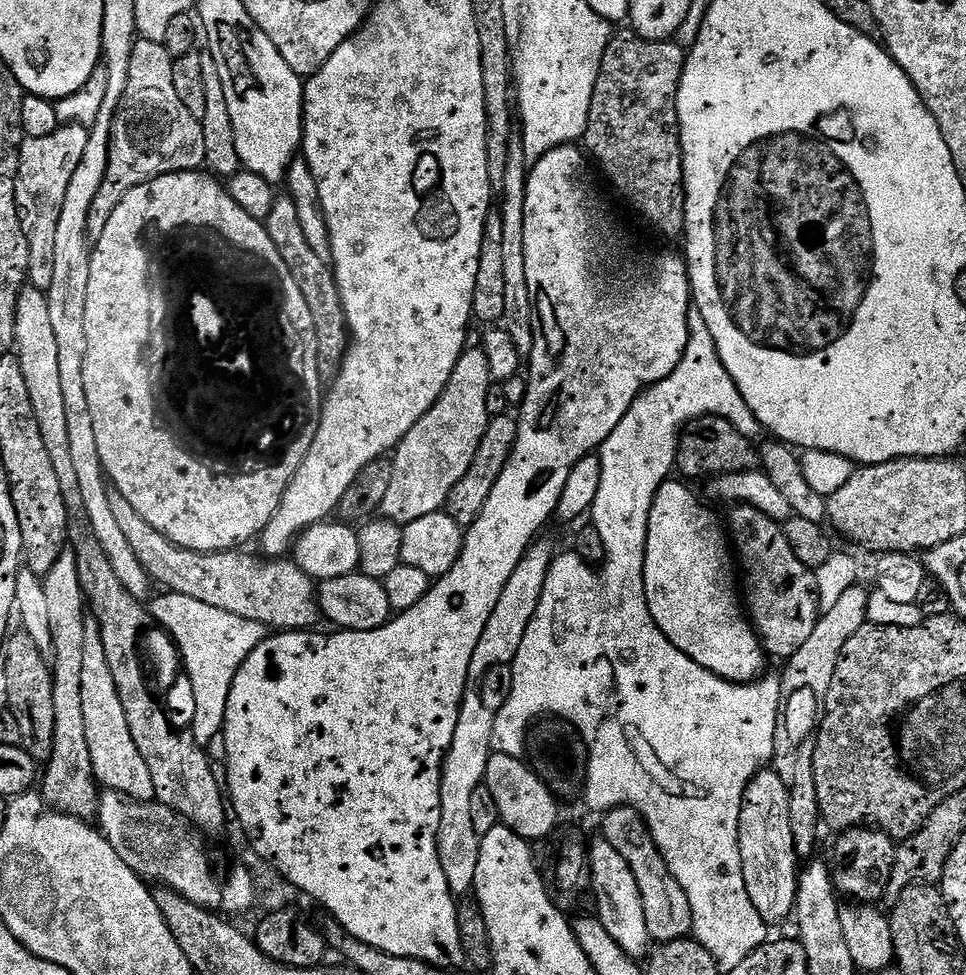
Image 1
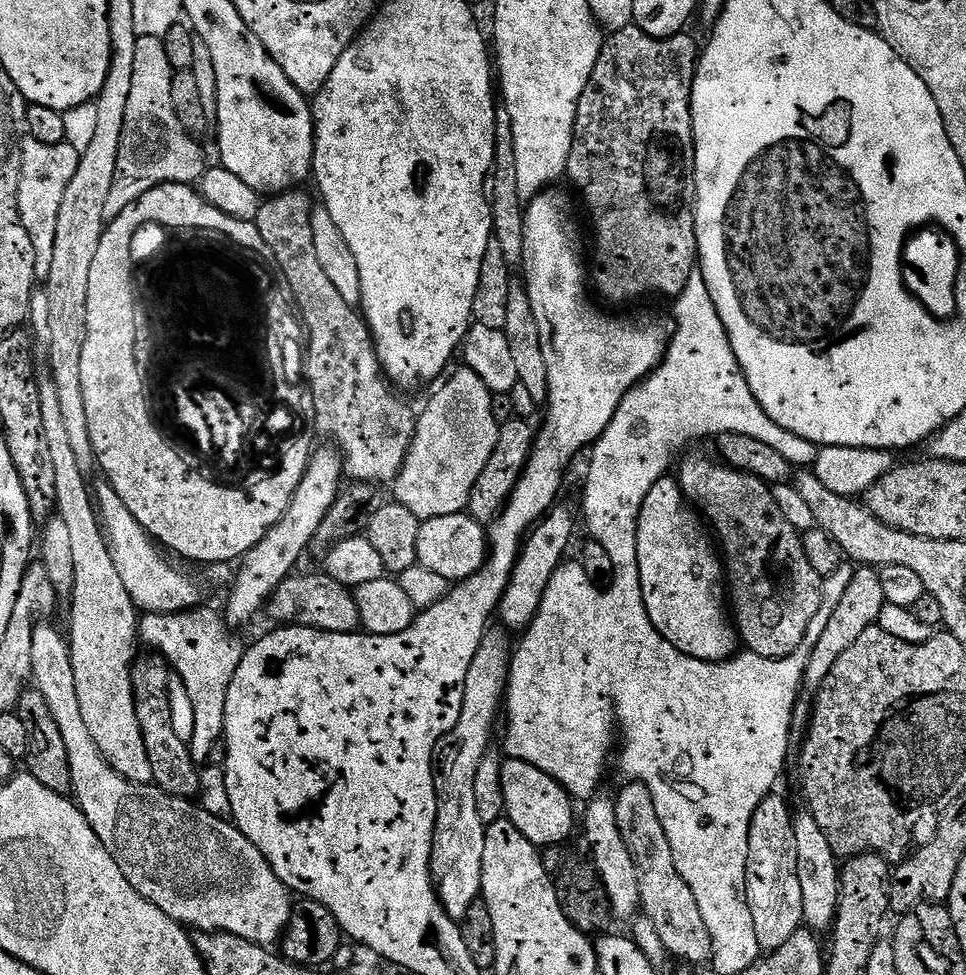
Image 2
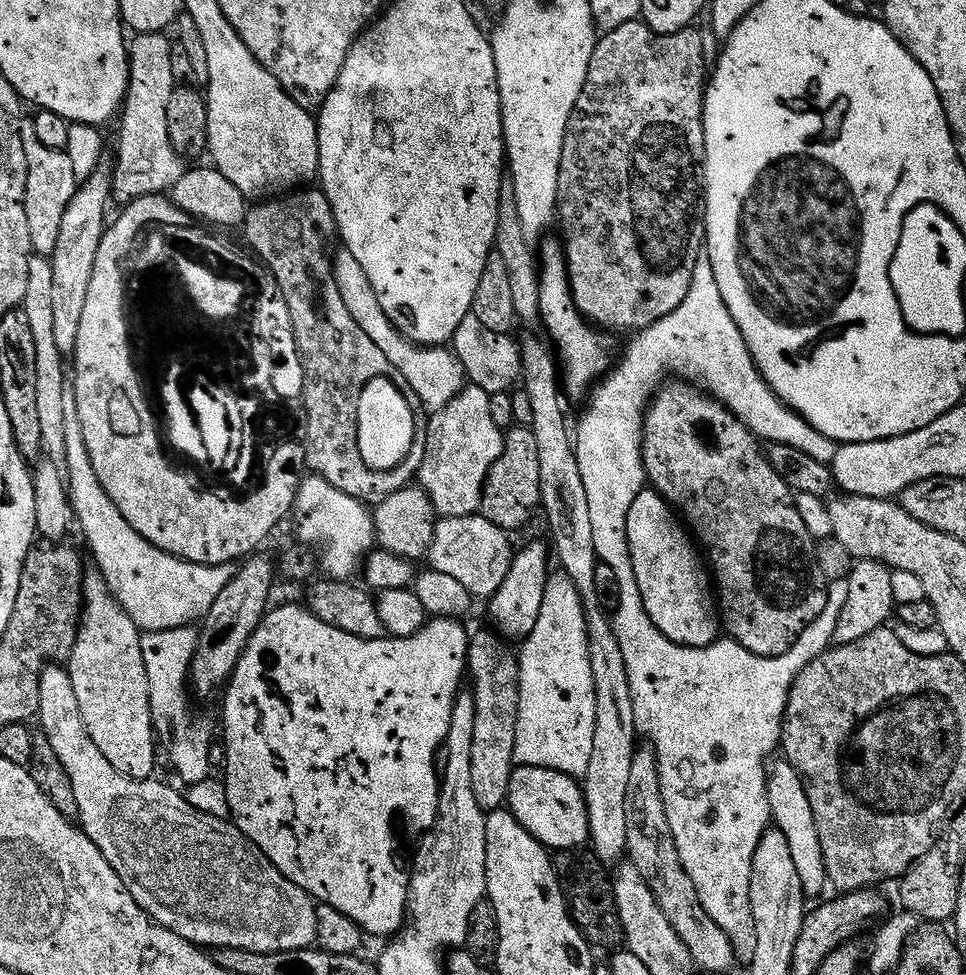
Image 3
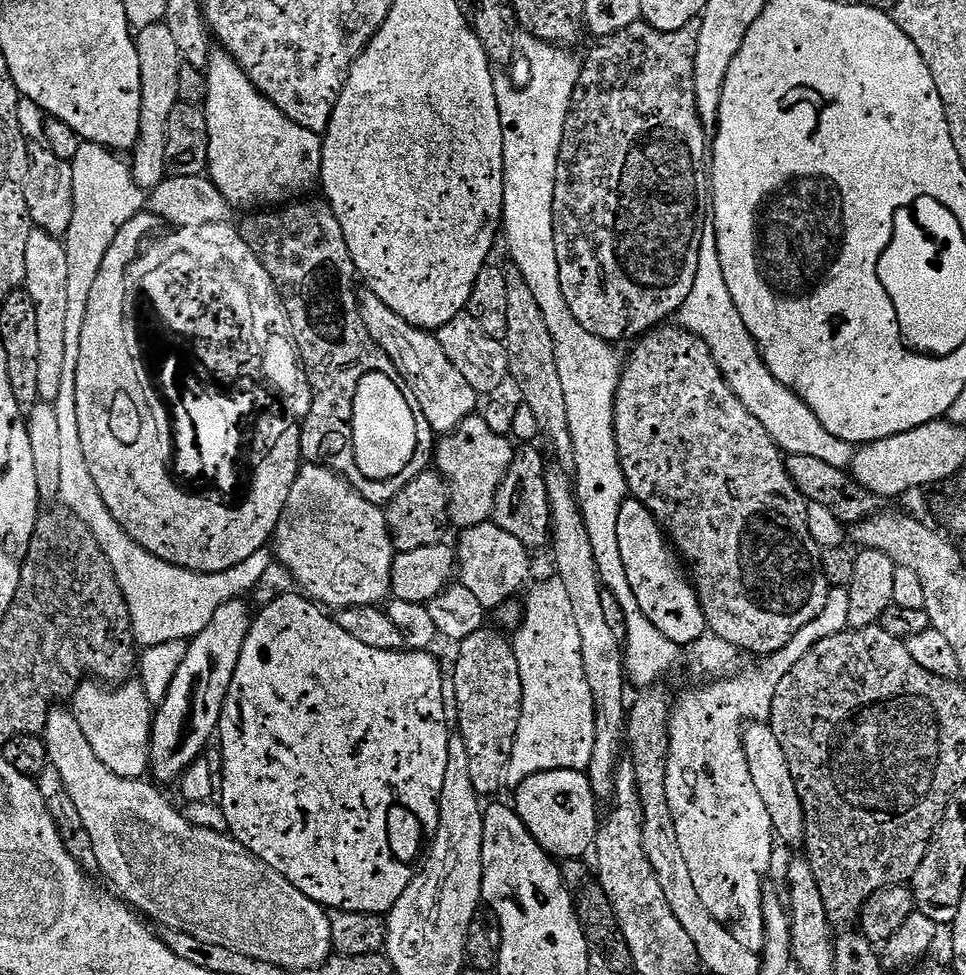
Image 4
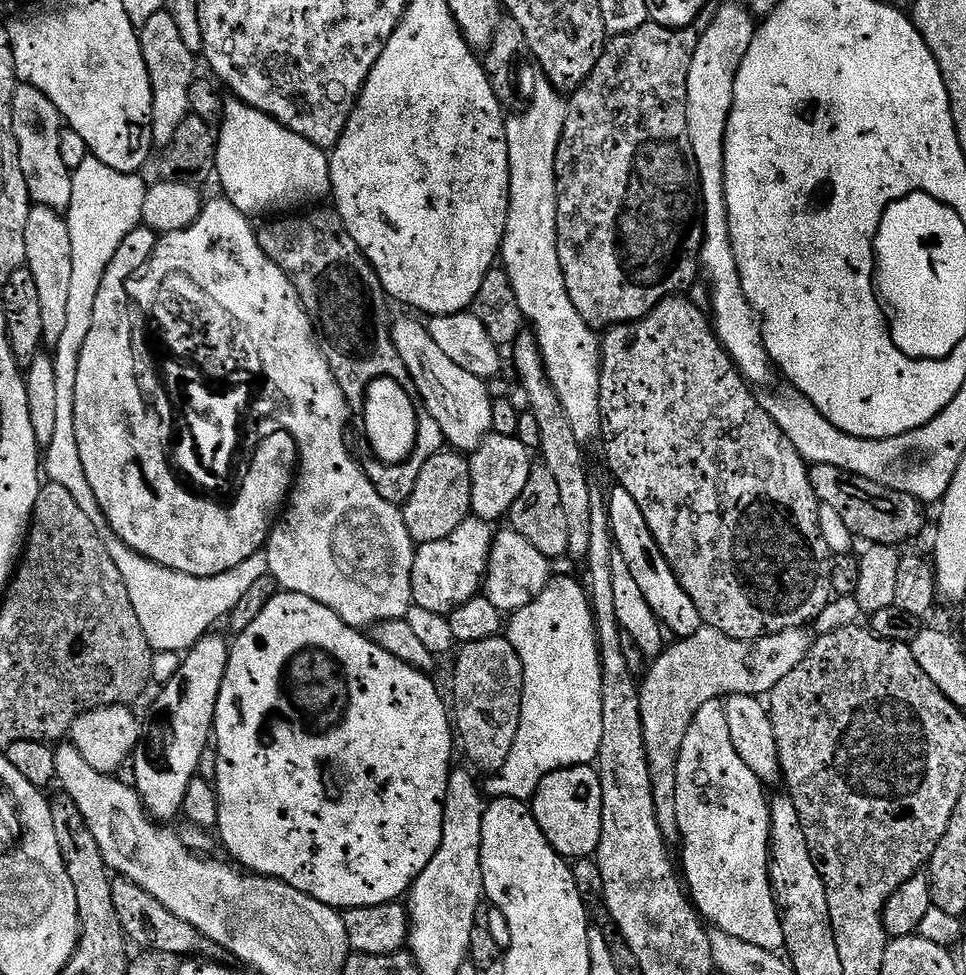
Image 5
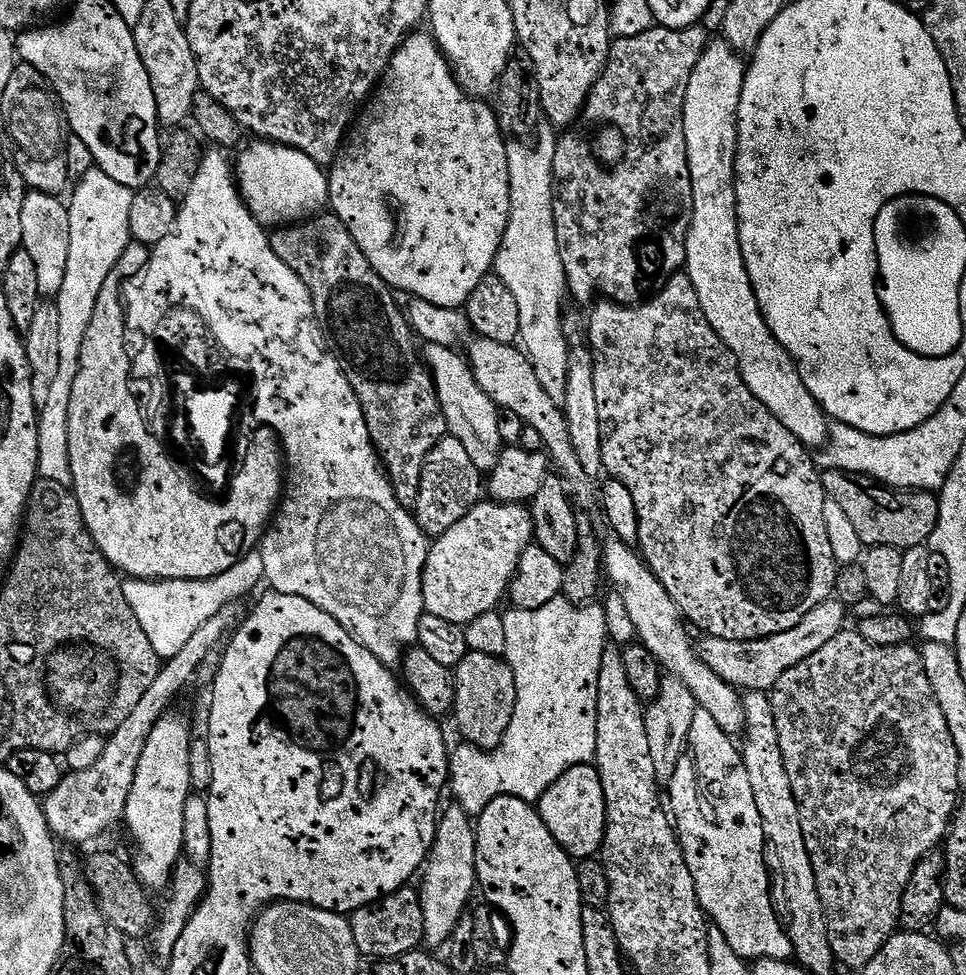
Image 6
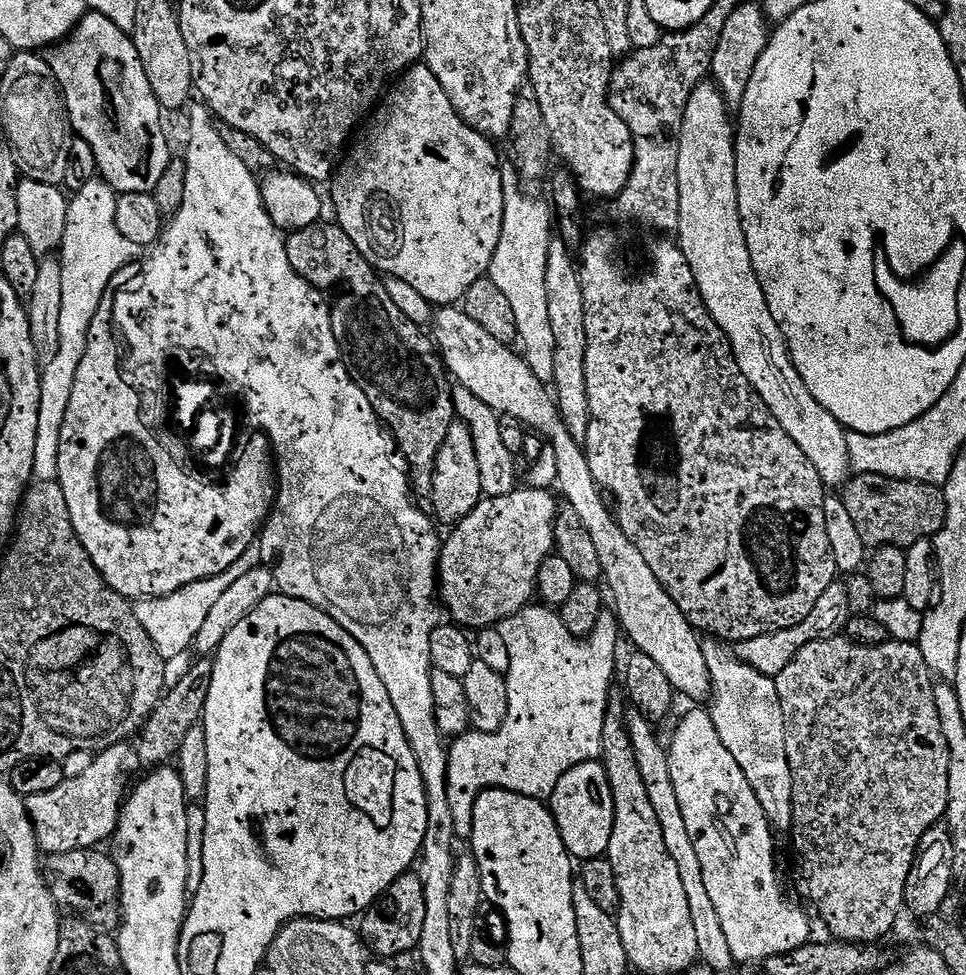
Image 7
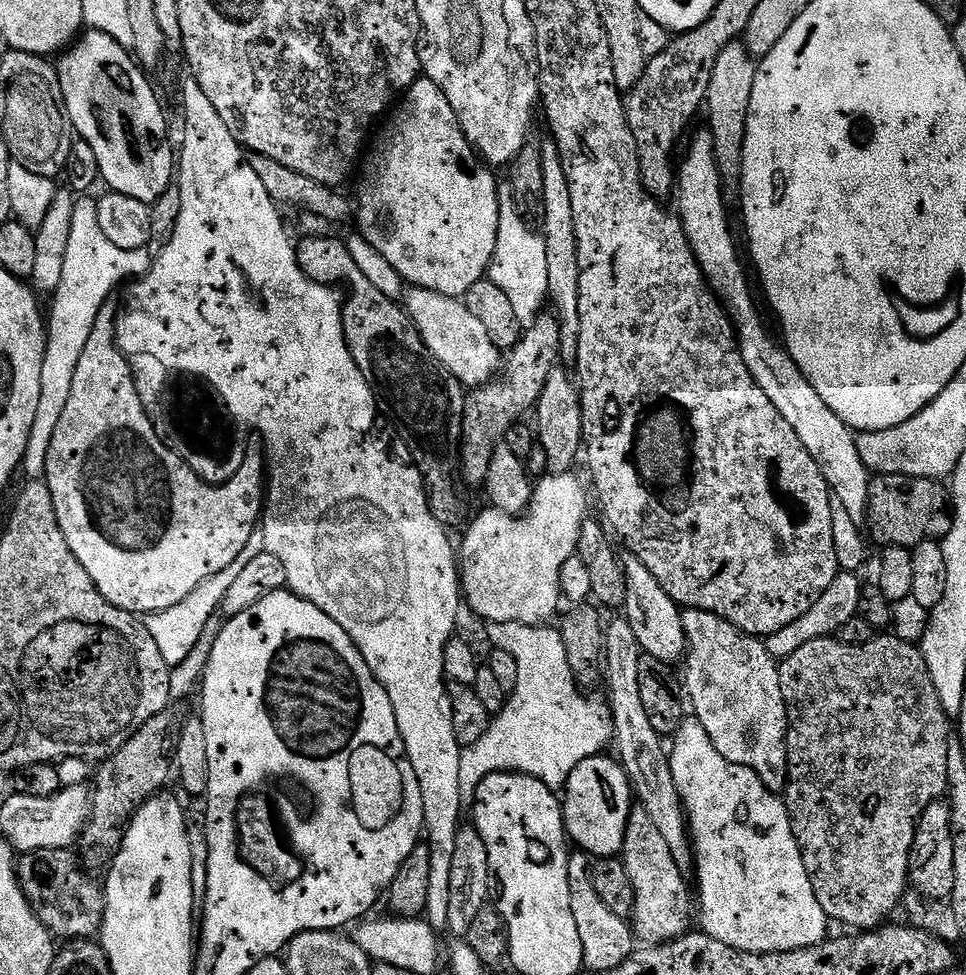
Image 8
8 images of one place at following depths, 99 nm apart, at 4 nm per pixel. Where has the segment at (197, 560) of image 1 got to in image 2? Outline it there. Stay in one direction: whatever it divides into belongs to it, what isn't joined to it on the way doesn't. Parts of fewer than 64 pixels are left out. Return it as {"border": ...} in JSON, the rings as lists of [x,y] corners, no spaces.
{"border":[[[323,571],[316,572],[313,576],[300,576],[293,574],[283,580],[278,586],[276,593],[269,598],[266,605],[267,615],[276,619],[275,623],[280,626],[295,626],[298,628],[317,628],[323,632],[354,632],[361,627],[360,615],[353,589],[348,588],[334,577]]]}

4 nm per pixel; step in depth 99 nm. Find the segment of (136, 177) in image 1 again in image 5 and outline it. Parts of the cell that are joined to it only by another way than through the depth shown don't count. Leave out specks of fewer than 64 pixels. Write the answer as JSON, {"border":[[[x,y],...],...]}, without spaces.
{"border":[[[167,10],[154,14],[154,18],[139,25],[138,35],[152,87],[152,142],[157,149],[163,150],[174,138],[174,130],[182,126],[190,114],[190,86],[197,75],[197,57],[186,50],[186,42],[182,42],[182,34],[178,34],[178,26]]]}

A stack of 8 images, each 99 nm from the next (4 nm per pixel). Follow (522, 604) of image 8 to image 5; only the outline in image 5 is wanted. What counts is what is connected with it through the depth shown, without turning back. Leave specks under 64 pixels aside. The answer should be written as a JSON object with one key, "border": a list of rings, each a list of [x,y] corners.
{"border":[[[469,518],[445,540],[419,545],[412,571],[413,605],[449,617],[458,606],[470,602],[481,591],[484,577],[488,574],[493,539],[494,528],[489,521]]]}

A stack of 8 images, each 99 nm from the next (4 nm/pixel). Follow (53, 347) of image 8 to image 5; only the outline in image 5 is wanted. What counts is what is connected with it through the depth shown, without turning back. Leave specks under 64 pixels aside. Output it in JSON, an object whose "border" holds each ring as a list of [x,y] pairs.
{"border":[[[89,158],[82,162],[82,166],[78,166],[72,172],[72,193],[70,194],[70,206],[66,213],[68,222],[68,229],[70,230],[70,258],[74,258],[74,267],[72,267],[70,277],[70,298],[66,309],[66,331],[62,334],[62,338],[54,345],[54,359],[56,365],[54,366],[54,378],[58,378],[58,415],[57,422],[54,429],[54,438],[50,438],[50,442],[43,449],[42,452],[42,472],[51,483],[63,486],[70,495],[74,497],[74,502],[78,502],[78,507],[93,520],[97,526],[104,524],[104,515],[98,506],[98,498],[94,498],[94,490],[90,490],[90,482],[86,479],[86,470],[82,470],[82,457],[78,454],[78,438],[74,434],[74,386],[78,378],[78,358],[82,354],[82,345],[86,342],[86,334],[90,334],[90,321],[94,318],[94,301],[98,295],[98,285],[102,282],[102,274],[106,274],[106,266],[110,266],[110,258],[114,258],[114,253],[118,251],[118,246],[122,246],[123,240],[126,239],[126,234],[130,234],[130,230],[141,227],[142,224],[142,202],[146,202],[146,194],[148,193],[148,184],[143,180],[143,175],[134,172],[119,172],[110,166],[106,166],[106,162]]]}

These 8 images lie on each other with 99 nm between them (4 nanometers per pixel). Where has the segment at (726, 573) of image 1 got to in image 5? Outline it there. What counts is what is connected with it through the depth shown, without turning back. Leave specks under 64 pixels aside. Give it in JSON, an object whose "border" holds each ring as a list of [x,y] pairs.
{"border":[[[616,486],[613,489],[607,497],[612,539],[626,566],[630,566],[630,574],[634,574],[634,582],[638,582],[638,590],[642,590],[642,598],[646,598],[652,613],[669,633],[673,632],[673,637],[683,638],[694,634],[702,626],[698,606],[690,602],[690,594],[682,590],[674,570],[670,570],[670,562],[666,562],[662,550],[654,542],[650,534],[650,526],[646,526],[646,518],[642,510],[638,510],[634,498],[630,498],[630,494],[624,488]]]}

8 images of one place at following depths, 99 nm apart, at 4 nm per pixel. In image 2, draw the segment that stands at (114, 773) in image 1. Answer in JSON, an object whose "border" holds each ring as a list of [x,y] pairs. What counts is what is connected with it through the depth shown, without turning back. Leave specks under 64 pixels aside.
{"border":[[[41,375],[39,381],[42,430],[46,430],[46,446],[50,446],[50,458],[54,461],[55,511],[62,522],[66,522],[74,557],[74,590],[70,597],[72,621],[68,628],[72,631],[70,647],[74,687],[78,689],[78,710],[82,710],[82,719],[90,730],[90,738],[94,738],[108,765],[131,784],[152,784],[150,754],[146,754],[142,726],[138,726],[132,685],[132,666],[138,659],[138,609],[130,594],[126,594],[126,585],[114,566],[104,529],[100,527],[90,484],[88,488],[88,478],[78,466],[74,450],[70,447],[58,390],[54,390],[51,375]]]}

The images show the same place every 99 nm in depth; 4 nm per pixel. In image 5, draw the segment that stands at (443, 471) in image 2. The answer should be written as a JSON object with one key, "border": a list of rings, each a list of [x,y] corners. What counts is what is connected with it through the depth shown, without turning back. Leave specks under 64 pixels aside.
{"border":[[[490,434],[476,447],[468,461],[472,479],[472,516],[475,519],[497,522],[507,517],[514,502],[518,502],[518,494],[526,490],[526,481],[530,479],[534,467],[532,456],[530,449],[522,446],[515,436]]]}

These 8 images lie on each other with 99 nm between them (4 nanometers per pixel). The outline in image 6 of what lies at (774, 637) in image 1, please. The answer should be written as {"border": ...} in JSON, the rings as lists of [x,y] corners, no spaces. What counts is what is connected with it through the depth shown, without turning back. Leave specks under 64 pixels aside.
{"border":[[[687,274],[673,276],[651,300],[642,304],[617,304],[614,300],[601,299],[592,310],[592,316],[590,312],[586,320],[586,340],[592,350],[594,395],[598,398],[598,418],[602,426],[604,472],[611,479],[622,482],[634,498],[638,518],[638,551],[647,562],[648,569],[655,574],[658,582],[662,582],[662,586],[666,586],[666,594],[674,598],[685,621],[693,629],[701,628],[704,636],[761,640],[794,630],[794,626],[798,626],[802,618],[814,610],[814,606],[829,599],[836,591],[838,565],[834,550],[830,550],[830,537],[826,534],[824,481],[813,453],[804,447],[801,440],[794,438],[794,434],[790,434],[790,430],[786,430],[786,426],[782,426],[782,422],[778,422],[778,418],[774,418],[774,414],[770,414],[758,398],[754,398],[750,386],[746,386],[742,378],[734,354],[726,342],[718,338],[714,326],[706,322],[698,290],[694,290],[694,282],[690,282]]]}

